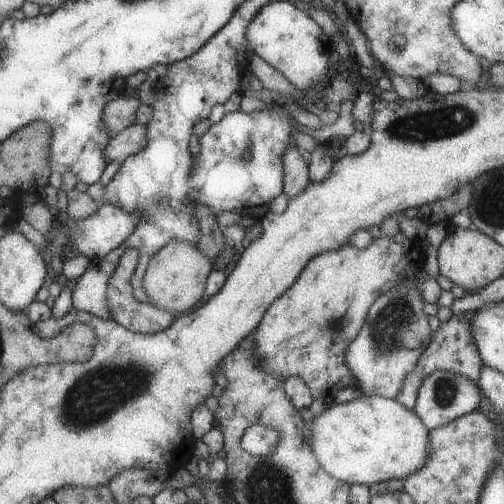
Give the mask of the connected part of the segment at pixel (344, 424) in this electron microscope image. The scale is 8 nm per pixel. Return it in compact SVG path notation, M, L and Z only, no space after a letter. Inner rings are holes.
M362 395L342 404L331 404L323 414L315 417L311 430L311 447L319 463L335 479L349 485L362 483L374 488L377 484L394 479L405 479L421 469L431 453L429 428L414 409L404 406L398 399L380 395Z

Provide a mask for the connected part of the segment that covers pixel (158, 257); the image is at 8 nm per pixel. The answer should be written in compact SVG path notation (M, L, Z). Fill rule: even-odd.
M174 239L150 259L141 283L150 304L157 306L159 309L170 311L173 314L187 314L189 310L192 310L200 302L200 298L204 296L206 281L208 275L214 269L213 266L212 260L200 252L196 245Z

